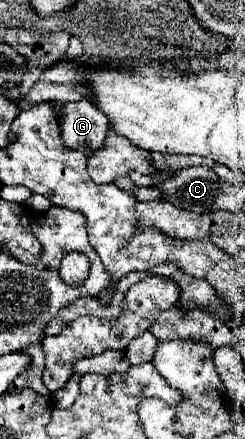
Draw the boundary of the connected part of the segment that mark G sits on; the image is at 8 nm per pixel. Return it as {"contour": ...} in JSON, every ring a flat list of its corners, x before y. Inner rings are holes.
{"contour":[[80,99,62,105,60,129,62,139,68,147,92,155,90,151,102,147,110,123,108,117,102,111,98,111,88,99]]}

